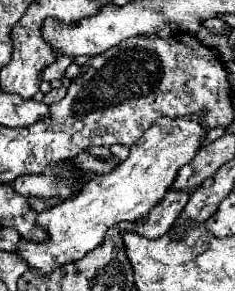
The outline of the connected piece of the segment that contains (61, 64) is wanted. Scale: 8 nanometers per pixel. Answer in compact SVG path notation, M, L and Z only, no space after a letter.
M66 56L58 58L54 64L50 64L50 66L44 70L44 80L46 80L46 82L50 82L50 80L54 80L54 78L62 80L62 78L64 78L64 70L66 70L70 64L72 64L72 58L66 58Z

